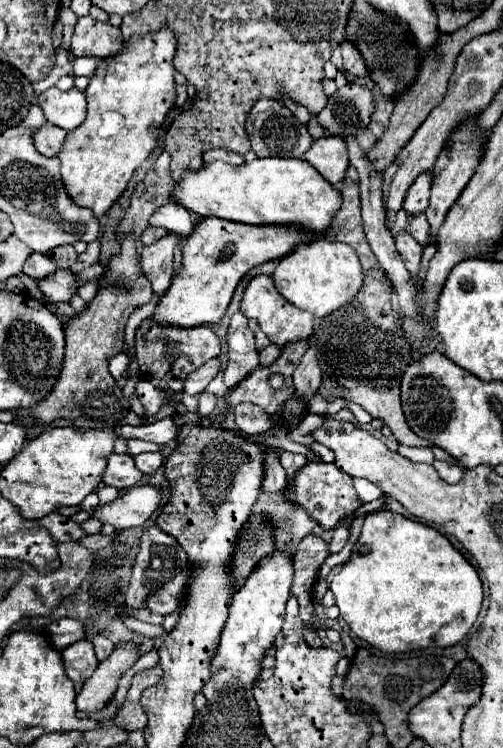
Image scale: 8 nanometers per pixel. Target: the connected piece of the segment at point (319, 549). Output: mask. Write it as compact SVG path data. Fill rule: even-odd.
M312 534L306 536L298 544L298 552L294 556L292 596L296 596L296 600L300 604L300 618L304 622L304 640L312 648L320 648L322 646L318 632L312 628L312 614L314 614L312 586L316 582L318 568L322 566L326 556L328 556L326 542L322 538L318 538L318 536L312 536Z

